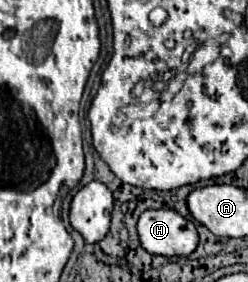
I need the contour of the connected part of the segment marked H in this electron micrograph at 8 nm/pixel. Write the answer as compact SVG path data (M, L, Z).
M169 208L145 210L137 222L137 234L149 254L161 256L187 256L199 242L195 224Z

